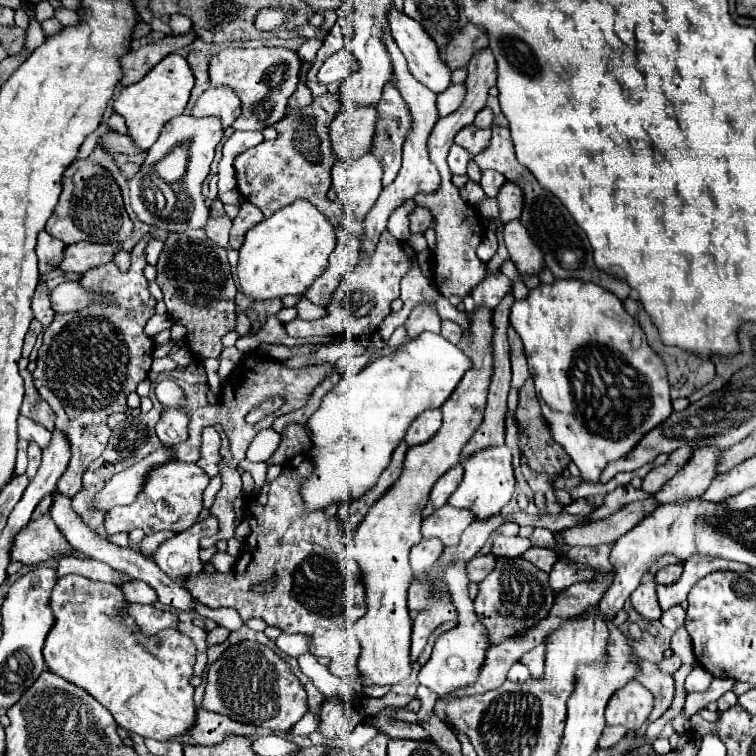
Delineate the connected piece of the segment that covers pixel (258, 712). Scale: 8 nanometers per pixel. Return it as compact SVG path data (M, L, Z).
M253 641L229 647L209 667L203 709L277 733L289 733L291 727L309 711L307 693L299 679L291 673L289 665L269 647Z

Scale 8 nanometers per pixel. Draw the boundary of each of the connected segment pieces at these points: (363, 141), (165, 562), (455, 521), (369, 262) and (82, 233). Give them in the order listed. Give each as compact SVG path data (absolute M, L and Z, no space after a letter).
M363 107L353 111L351 115L337 113L333 123L329 125L335 163L351 163L369 151L375 117L375 107Z
M207 517L205 521L195 523L187 531L177 533L175 537L163 541L153 553L151 561L167 573L175 583L185 575L197 575L203 569L199 558L199 539L217 533L217 519Z
M443 505L441 509L433 511L427 519L423 519L421 535L423 539L439 539L445 547L459 545L461 533L473 521L469 511L455 509L451 505Z
M389 231L379 235L377 247L373 253L361 259L361 263L347 275L343 275L339 289L333 295L327 311L329 315L319 321L303 321L293 319L287 323L287 335L291 337L329 337L329 335L351 335L361 337L367 333L375 333L377 325L391 313L391 301L399 297L399 281L403 273L411 269L411 257L405 253L403 243L397 241Z
M89 161L73 163L65 171L61 185L63 191L59 203L55 205L53 215L45 225L45 231L51 237L61 239L65 245L73 245L89 239L97 243L121 243L127 237L131 237L133 223L125 213L119 187L111 179L111 175L103 171L99 165L93 165Z

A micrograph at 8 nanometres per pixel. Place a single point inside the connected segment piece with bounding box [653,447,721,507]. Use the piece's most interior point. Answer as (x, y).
(692, 480)

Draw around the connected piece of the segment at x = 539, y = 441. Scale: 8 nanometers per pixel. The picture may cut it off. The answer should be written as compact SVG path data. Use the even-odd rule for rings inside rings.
M531 377L519 389L519 405L517 405L517 411L515 411L515 421L517 421L519 429L523 429L523 433L519 433L517 437L519 437L519 449L527 457L529 469L533 473L561 475L563 469L567 469L567 465L571 463L571 459L563 451L563 447L557 447L557 443L553 443L553 437L549 437L549 429L547 429L547 425L545 425L545 421L541 417L541 409L539 409L539 401L537 401Z

